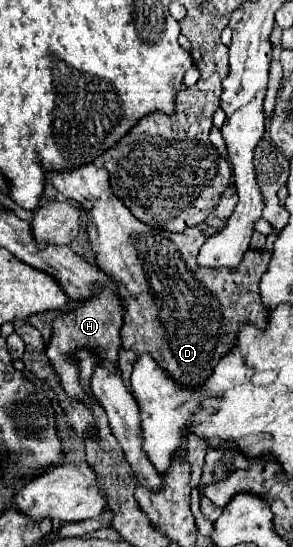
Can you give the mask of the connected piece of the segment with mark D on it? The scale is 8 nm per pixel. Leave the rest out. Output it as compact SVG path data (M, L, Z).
M92 163L72 171L60 171L58 175L50 173L46 177L48 183L52 183L66 199L76 201L86 213L86 233L96 267L118 287L124 305L118 369L126 385L136 357L150 353L180 385L194 389L232 349L242 325L254 323L260 329L266 327L258 285L272 259L270 251L248 249L234 269L200 267L196 255L204 241L218 229L202 223L176 235L134 219L112 193L108 171L98 169Z

